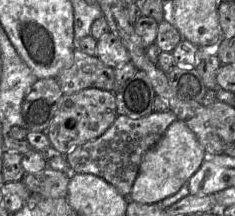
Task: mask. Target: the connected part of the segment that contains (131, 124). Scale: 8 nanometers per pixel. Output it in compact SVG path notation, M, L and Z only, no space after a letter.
M168 110L133 119L117 115L113 124L98 138L88 141L65 156L72 172L92 174L113 185L125 198L129 198L139 172L143 156L164 135L170 124L177 120L175 113Z

